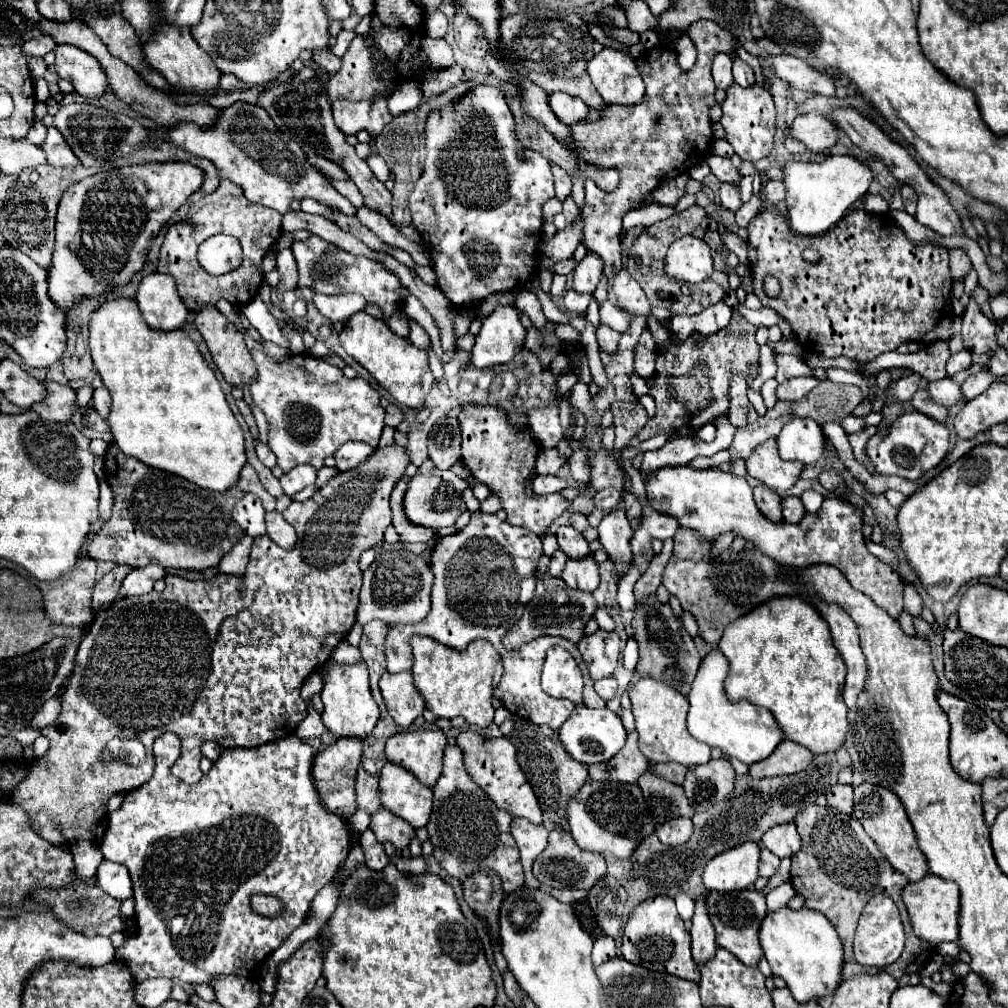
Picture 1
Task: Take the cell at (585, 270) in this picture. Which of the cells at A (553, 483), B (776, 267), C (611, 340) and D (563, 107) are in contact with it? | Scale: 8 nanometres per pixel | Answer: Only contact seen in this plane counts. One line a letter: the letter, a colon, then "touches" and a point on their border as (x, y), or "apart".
A: apart
B: apart
C: apart
D: apart

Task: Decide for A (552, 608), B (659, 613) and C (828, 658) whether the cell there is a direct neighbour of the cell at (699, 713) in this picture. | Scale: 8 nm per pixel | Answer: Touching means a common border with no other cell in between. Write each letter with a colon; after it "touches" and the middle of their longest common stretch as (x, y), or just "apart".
A: apart
B: touches (695, 677)
C: touches (746, 699)

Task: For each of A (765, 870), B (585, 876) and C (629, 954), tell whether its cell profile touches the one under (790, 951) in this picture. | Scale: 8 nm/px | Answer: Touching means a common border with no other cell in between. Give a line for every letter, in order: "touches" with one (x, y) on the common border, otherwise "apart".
A: apart
B: apart
C: apart

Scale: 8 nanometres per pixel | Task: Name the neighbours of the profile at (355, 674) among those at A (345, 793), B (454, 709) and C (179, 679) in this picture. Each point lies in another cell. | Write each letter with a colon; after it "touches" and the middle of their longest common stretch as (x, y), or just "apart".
A: touches (350, 736)
B: apart
C: touches (322, 664)

